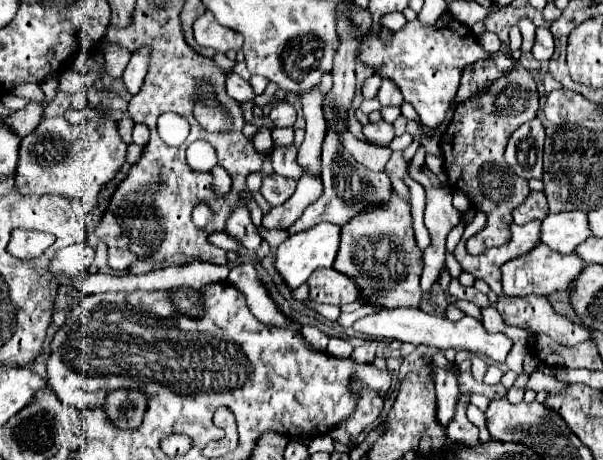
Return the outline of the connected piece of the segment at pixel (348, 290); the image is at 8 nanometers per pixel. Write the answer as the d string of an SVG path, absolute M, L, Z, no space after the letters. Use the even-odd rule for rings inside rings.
M317 269L307 279L309 299L315 303L329 305L345 305L359 299L359 291L355 283L335 269Z

